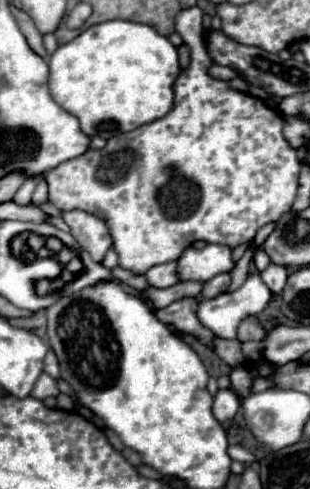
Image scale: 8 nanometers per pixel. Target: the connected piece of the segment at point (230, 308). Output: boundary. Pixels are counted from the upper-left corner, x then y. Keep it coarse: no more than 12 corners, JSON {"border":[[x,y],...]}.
{"border":[[258,272],[212,300],[198,318],[218,338],[236,338],[246,316],[262,314],[272,292]]}

